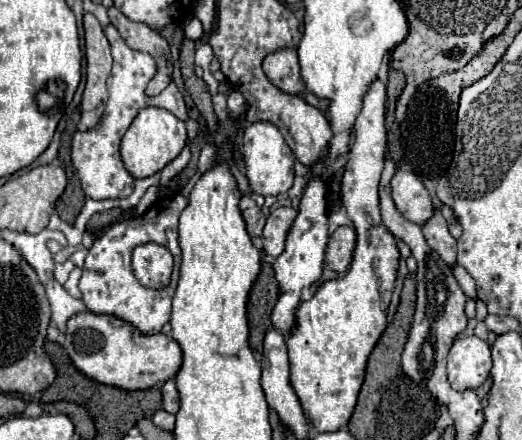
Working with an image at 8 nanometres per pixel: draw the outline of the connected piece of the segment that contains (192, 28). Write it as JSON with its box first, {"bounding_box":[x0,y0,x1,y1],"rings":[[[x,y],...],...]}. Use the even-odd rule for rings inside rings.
{"bounding_box":[184,18,204,40],"rings":[[[192,18],[192,20],[184,26],[184,34],[186,34],[186,38],[190,38],[190,40],[200,40],[202,34],[204,34],[200,20],[198,20],[198,18]]]}

